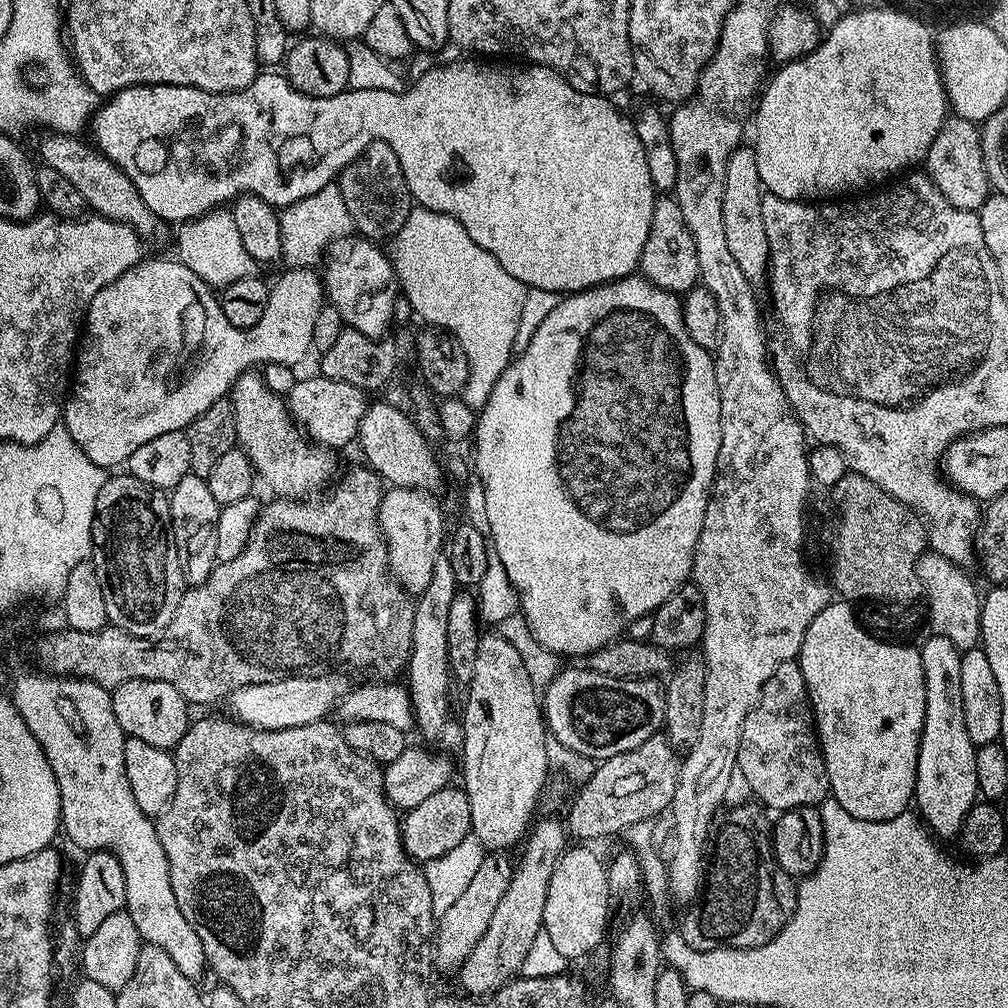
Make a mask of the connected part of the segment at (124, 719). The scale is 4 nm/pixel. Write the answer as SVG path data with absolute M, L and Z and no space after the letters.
M138 678L130 682L122 682L111 689L114 718L118 718L118 726L122 726L125 737L142 738L142 742L150 742L150 746L175 749L186 734L190 723L190 705L170 682L158 682Z

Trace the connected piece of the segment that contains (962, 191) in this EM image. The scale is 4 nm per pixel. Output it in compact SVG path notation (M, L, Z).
M952 114L938 130L926 157L926 175L942 190L951 204L967 212L976 212L990 194L986 162L982 158L980 128L977 121Z

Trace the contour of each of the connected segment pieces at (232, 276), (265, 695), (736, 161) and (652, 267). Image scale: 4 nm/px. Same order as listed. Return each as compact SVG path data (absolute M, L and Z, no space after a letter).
M217 210L207 216L199 216L179 225L180 233L176 236L176 252L181 264L190 266L198 278L202 278L213 289L225 288L238 278L246 278L257 271L256 261L246 254L242 238L238 238L238 226L234 226L231 211Z
M289 674L281 676L278 680L253 684L246 682L241 688L235 688L227 697L226 703L233 717L241 724L247 724L249 728L261 728L262 730L276 730L293 728L294 726L306 726L316 720L323 720L335 709L337 700L348 691L350 684L340 676L312 676L316 674Z
M755 147L736 148L726 162L726 182L722 190L722 227L726 230L726 247L730 254L734 254L738 270L742 270L742 274L746 274L746 278L756 286L763 285L768 275L768 243L762 222L765 195L758 174Z
M661 195L656 201L650 234L646 238L646 246L642 246L638 272L659 288L677 294L687 292L700 280L698 249L694 246L694 234L690 234L686 218L682 218L682 210L671 195Z

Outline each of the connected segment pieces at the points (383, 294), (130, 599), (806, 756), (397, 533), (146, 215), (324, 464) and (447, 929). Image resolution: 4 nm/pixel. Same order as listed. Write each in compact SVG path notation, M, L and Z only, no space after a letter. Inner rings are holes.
M349 234L343 240L333 240L330 245L330 255L327 257L328 265L322 271L324 282L324 295L327 303L336 307L338 314L342 314L347 327L358 330L375 340L381 339L384 332L392 324L392 315L396 312L396 296L398 300L398 281L396 278L396 269L392 267L392 261L389 253L384 252L379 243L371 240L365 240L356 234Z
M127 474L109 475L102 490L98 490L90 559L96 568L98 582L102 582L102 598L106 598L109 625L132 636L152 638L163 632L170 618L174 618L174 610L178 610L178 602L182 602L186 591L182 566L178 562L178 546L172 533L169 499L165 489L155 488Z
M787 660L778 666L778 670L774 670L774 674L770 674L770 678L766 682L766 686L762 686L762 694L758 698L758 702L750 710L750 714L746 714L746 722L742 726L742 738L738 746L738 758L736 766L739 775L744 775L744 780L748 783L748 788L753 792L755 799L759 801L765 809L773 810L777 813L789 812L791 808L807 808L809 806L818 806L823 800L829 799L830 789L828 786L828 775L826 774L826 762L824 755L820 749L820 738L816 735L816 725L812 715L812 704L808 700L808 691L806 690L806 678L802 678L802 670L796 660Z
M389 487L380 498L380 535L388 547L388 566L409 594L419 594L430 586L434 562L438 562L446 544L444 516L432 496L435 495L423 488Z
M54 131L44 134L40 140L39 163L45 168L58 170L58 174L63 174L78 189L78 194L82 194L85 205L95 215L128 224L135 232L140 233L141 237L149 238L148 236L154 235L156 227L161 227L162 221L152 213L150 206L146 206L134 182L130 182L124 171L114 162L110 162L110 158L106 158L103 152L92 146L87 148L80 138L76 134Z
M249 370L243 372L232 384L230 393L232 409L234 410L234 422L236 423L236 439L247 452L255 475L260 476L273 488L275 495L280 498L308 498L321 488L327 489L333 483L336 472L336 460L333 449L326 448L308 439L292 418L288 410L285 397L269 388L263 375L259 371Z
M504 854L485 855L482 866L478 866L478 874L470 882L470 887L454 901L454 906L446 910L446 914L438 917L434 928L434 968L439 972L459 973L460 968L470 958L470 950L478 946L478 938L486 934L486 926L490 926L490 918L494 918L494 910L502 894L506 894L506 886L510 886L510 878L514 871L513 861L507 860Z

